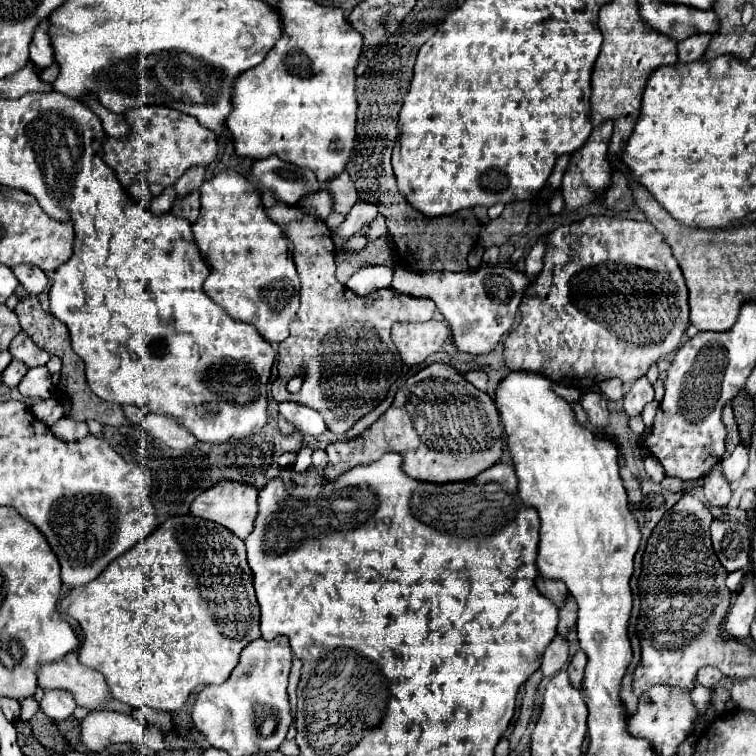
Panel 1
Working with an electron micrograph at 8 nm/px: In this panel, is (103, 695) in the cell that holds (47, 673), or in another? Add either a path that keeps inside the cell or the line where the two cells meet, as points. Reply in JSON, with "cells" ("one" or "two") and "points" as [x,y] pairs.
{"cells":"one","points":[[61,679]]}

